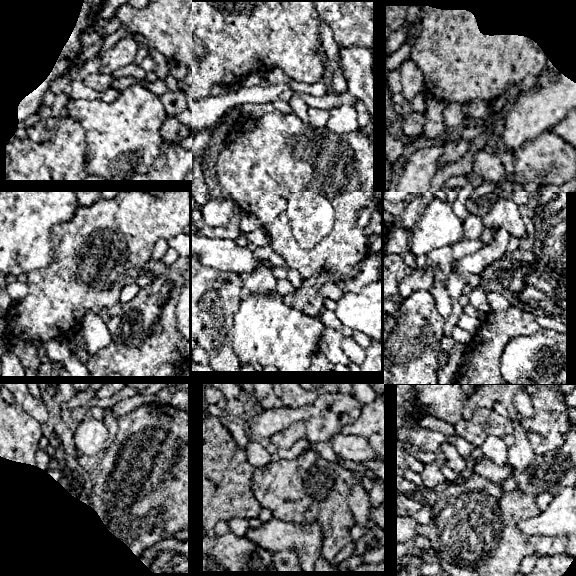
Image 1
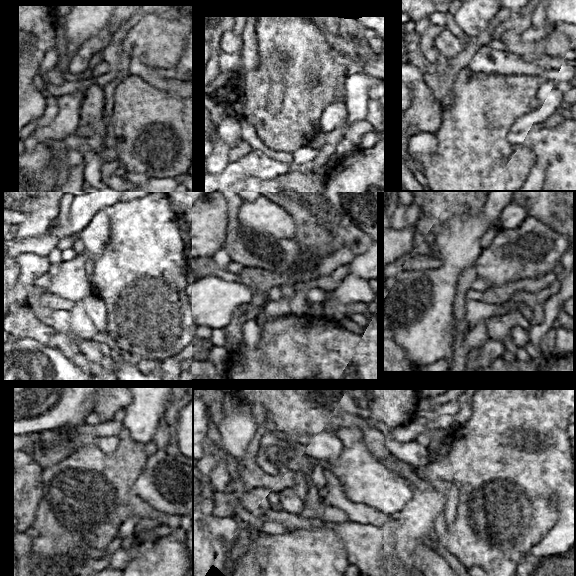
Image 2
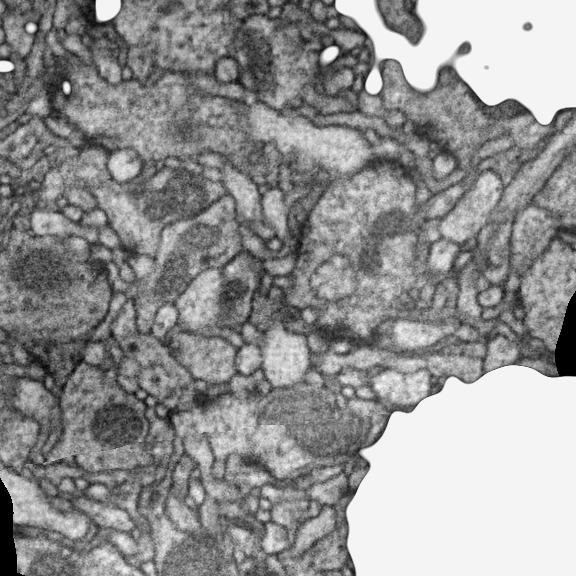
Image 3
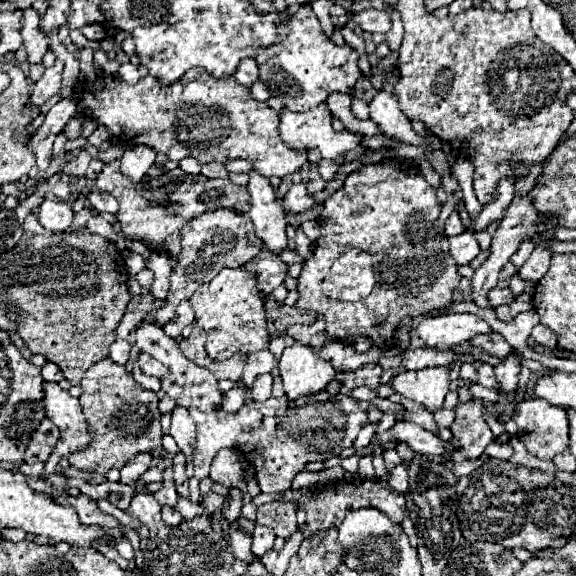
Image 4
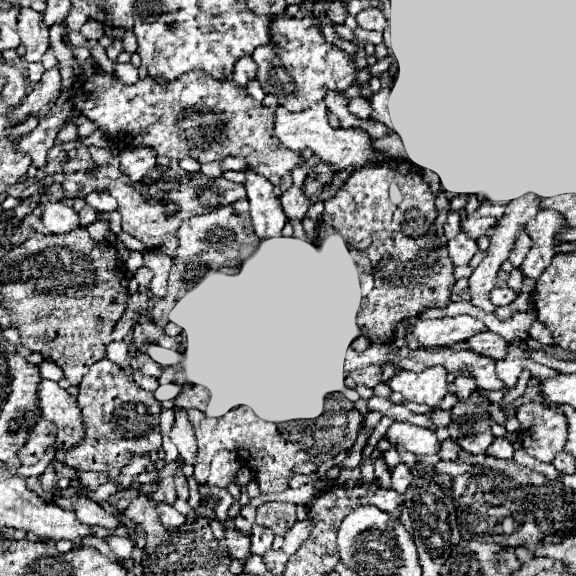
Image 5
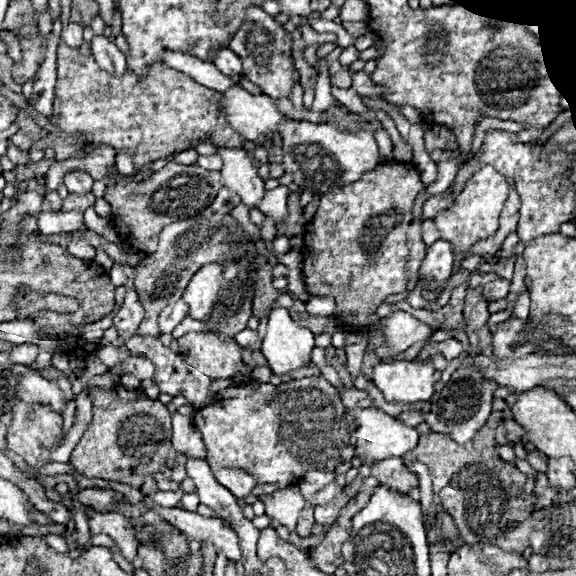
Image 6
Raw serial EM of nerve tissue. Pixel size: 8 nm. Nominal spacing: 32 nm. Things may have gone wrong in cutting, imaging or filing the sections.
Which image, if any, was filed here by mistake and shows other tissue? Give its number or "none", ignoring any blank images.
none

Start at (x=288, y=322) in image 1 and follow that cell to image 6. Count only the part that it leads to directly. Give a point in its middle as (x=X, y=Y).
(x=202, y=289)

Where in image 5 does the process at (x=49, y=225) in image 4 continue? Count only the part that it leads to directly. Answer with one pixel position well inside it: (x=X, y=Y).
(x=58, y=218)

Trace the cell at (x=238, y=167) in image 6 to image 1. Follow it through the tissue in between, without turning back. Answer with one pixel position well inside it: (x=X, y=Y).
(x=221, y=253)

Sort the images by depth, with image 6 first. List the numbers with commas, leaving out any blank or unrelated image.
6, 2, 3, 5, 4, 1

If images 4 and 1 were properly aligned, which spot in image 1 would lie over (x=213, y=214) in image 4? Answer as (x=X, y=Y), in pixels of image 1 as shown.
(x=181, y=300)

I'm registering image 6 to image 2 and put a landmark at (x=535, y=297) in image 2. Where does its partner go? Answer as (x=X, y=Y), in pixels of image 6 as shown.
(x=311, y=41)

